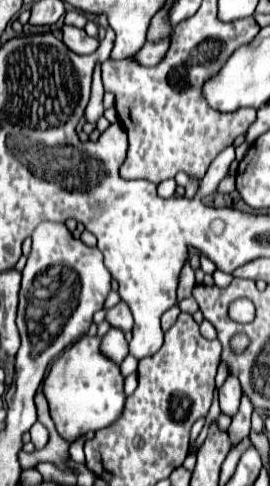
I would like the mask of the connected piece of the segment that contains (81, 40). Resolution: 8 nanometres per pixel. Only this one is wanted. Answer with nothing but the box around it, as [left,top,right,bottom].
[62,25,98,55]

